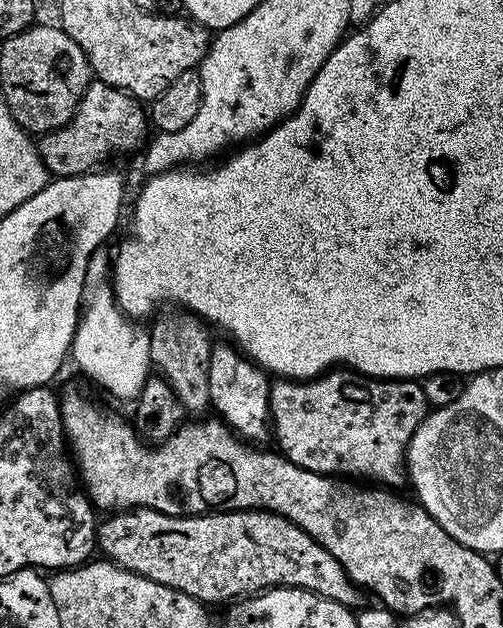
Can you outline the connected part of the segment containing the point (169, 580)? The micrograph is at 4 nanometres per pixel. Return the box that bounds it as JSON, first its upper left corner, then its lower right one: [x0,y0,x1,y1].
[97,508,367,610]

